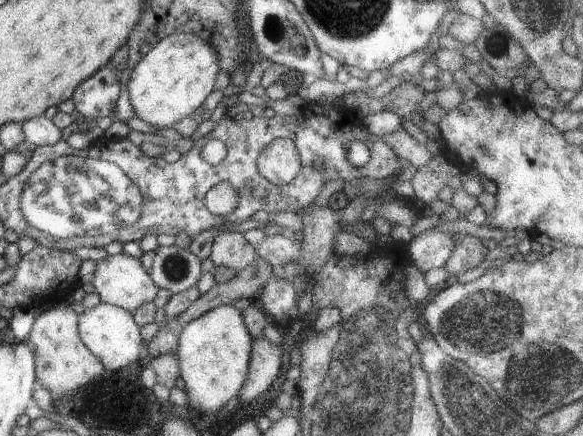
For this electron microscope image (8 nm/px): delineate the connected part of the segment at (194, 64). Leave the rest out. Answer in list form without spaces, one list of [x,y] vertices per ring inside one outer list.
[[[175,32],[158,41],[134,66],[126,89],[136,116],[143,123],[158,130],[172,128],[180,119],[193,117],[202,104],[211,104],[220,71],[220,57],[212,43],[194,33]]]

